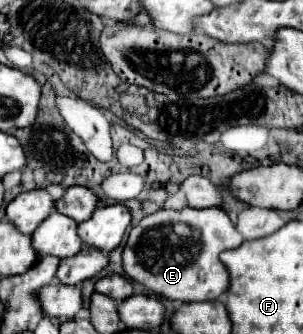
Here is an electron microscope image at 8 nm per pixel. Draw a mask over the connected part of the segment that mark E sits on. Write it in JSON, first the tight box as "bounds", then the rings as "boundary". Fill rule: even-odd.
{"bounds":[125,208,243,302],"boundary":[[[223,208],[157,210],[131,228],[125,250],[125,274],[151,288],[161,298],[195,302],[215,300],[229,288],[229,272],[219,254],[243,244],[243,236]]]}

